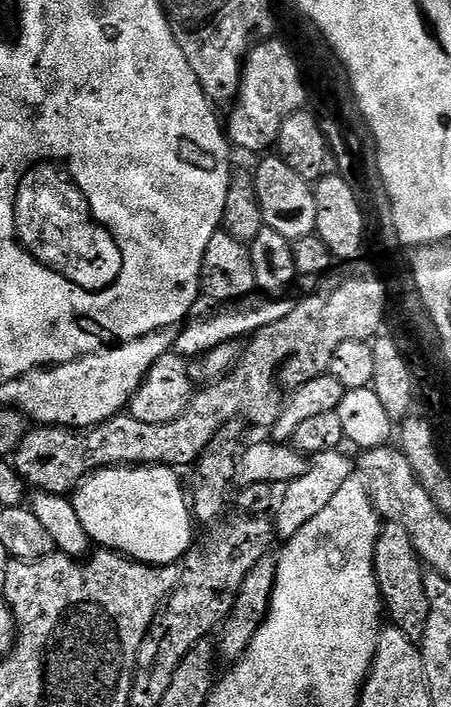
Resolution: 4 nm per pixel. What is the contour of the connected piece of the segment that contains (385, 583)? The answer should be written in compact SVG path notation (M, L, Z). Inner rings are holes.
M385 523L381 527L374 550L374 570L391 627L402 630L406 638L423 641L426 634L426 618L430 618L430 602L426 598L424 585L426 568L416 552L412 536L402 526Z

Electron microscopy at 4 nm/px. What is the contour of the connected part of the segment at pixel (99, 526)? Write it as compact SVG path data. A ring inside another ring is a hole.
M149 464L147 466L121 466L118 468L103 468L101 472L93 472L71 497L71 502L78 510L78 518L82 518L82 526L86 526L89 541L104 550L118 552L122 556L140 561L141 564L174 564L183 561L194 544L192 538L192 524L194 525L194 512L190 507L190 500L184 497L184 488L180 485L181 473L174 468L166 468L162 464Z

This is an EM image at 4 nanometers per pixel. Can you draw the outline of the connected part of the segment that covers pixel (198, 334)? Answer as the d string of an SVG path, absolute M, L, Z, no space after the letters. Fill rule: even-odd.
M253 294L242 300L223 302L201 298L196 301L196 305L190 310L188 319L184 321L175 337L175 351L185 358L198 358L205 352L214 350L231 340L240 342L245 338L250 338L258 330L266 326L274 326L276 322L282 322L282 318L290 314L294 306L293 301L284 299L288 298L273 298L268 294Z

